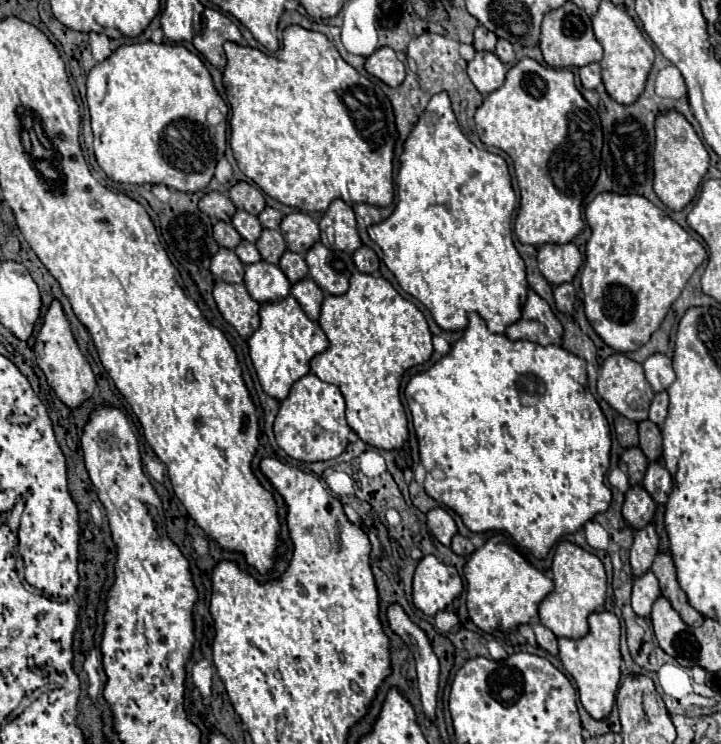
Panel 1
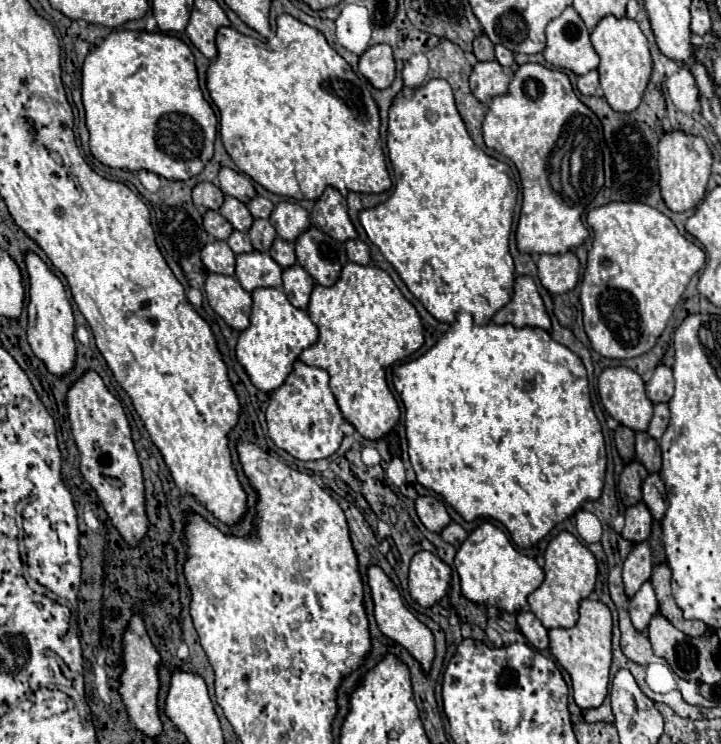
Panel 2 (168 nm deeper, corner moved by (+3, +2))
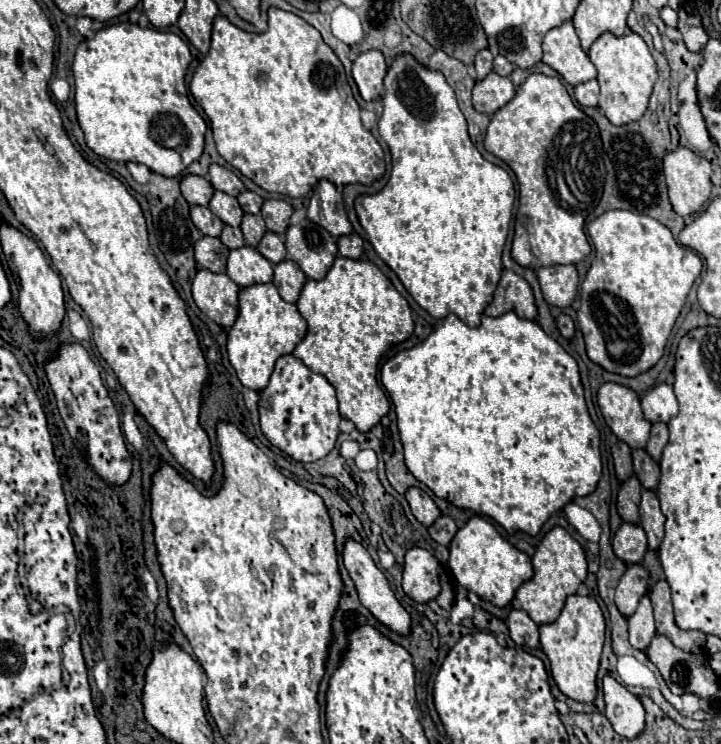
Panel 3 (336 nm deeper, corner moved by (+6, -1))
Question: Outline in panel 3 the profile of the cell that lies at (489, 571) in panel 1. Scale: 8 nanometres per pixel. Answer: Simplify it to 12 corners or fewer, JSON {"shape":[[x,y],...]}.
{"shape":[[474,515],[448,565],[464,589],[510,605],[530,557]]}

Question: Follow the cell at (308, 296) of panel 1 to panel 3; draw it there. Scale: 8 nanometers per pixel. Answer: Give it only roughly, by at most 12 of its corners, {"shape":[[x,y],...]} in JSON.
{"shape":[[294,261],[274,267],[274,285],[286,303],[296,303],[306,275]]}

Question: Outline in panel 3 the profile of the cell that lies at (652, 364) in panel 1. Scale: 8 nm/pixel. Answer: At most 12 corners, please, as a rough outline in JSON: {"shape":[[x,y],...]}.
{"shape":[[668,383],[642,395],[650,423],[678,413],[678,399]]}

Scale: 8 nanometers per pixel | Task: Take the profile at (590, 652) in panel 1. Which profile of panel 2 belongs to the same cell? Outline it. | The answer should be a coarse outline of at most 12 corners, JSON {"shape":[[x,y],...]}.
{"shape":[[585,598],[573,628],[549,630],[579,708],[603,704],[611,612]]}

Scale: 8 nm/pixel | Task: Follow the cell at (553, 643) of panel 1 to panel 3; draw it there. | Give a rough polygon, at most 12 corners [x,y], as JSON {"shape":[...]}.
{"shape":[[526,611],[508,615],[510,637],[516,645],[536,649],[538,625]]}

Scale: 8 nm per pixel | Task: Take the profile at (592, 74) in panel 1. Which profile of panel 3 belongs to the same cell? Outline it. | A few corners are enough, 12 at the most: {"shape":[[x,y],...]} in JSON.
{"shape":[[598,81],[574,87],[574,97],[584,107],[598,105]]}

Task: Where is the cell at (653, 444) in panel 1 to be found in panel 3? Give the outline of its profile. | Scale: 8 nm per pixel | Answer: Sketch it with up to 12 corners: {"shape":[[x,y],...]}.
{"shape":[[632,449],[634,473],[644,489],[656,489],[660,465],[646,449]]}

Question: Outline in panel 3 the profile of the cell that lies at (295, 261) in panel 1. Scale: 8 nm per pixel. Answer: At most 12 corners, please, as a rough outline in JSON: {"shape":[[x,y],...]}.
{"shape":[[272,231],[264,235],[258,251],[272,265],[286,259],[286,245]]}

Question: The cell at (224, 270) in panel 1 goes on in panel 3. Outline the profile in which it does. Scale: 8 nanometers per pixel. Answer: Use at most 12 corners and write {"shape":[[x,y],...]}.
{"shape":[[216,237],[194,243],[196,263],[212,273],[226,271],[230,249]]}

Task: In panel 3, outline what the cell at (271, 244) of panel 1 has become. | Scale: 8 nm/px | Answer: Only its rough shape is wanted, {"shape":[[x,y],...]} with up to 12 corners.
{"shape":[[244,215],[246,245],[258,247],[266,233],[262,215]]}

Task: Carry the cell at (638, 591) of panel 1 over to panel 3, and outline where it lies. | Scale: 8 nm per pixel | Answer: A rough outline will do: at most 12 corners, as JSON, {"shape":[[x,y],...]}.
{"shape":[[648,595],[628,617],[632,647],[646,651],[656,635]]}

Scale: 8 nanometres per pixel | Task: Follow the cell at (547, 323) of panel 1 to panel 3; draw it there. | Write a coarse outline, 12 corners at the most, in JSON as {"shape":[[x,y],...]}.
{"shape":[[504,271],[486,307],[488,317],[516,311],[536,319],[538,309],[528,281]]}

